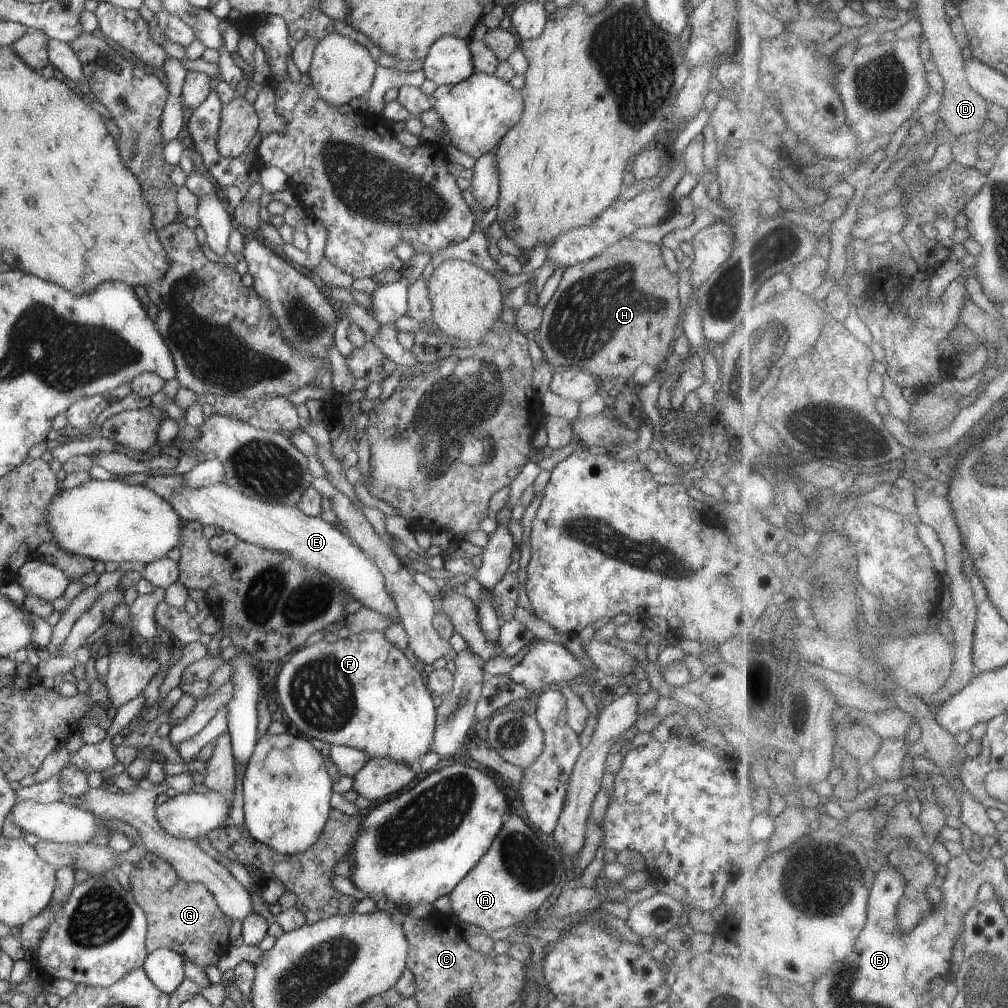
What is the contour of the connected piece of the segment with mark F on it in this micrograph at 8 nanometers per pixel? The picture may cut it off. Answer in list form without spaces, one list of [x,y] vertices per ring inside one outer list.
[[[374,631],[369,633],[360,633],[357,635],[350,634],[347,638],[338,639],[334,644],[328,643],[324,638],[310,646],[304,646],[296,649],[290,660],[284,663],[280,668],[280,674],[276,676],[276,694],[279,694],[279,704],[286,711],[287,717],[290,718],[292,724],[296,724],[296,728],[307,737],[316,743],[328,743],[331,745],[344,745],[355,748],[359,751],[364,751],[370,758],[380,757],[390,759],[397,763],[402,763],[412,767],[412,770],[417,775],[422,772],[421,758],[428,752],[433,750],[435,743],[435,720],[437,715],[437,707],[433,694],[425,685],[425,674],[418,671],[404,655],[402,650],[396,644],[390,644],[383,635],[382,631]]]

